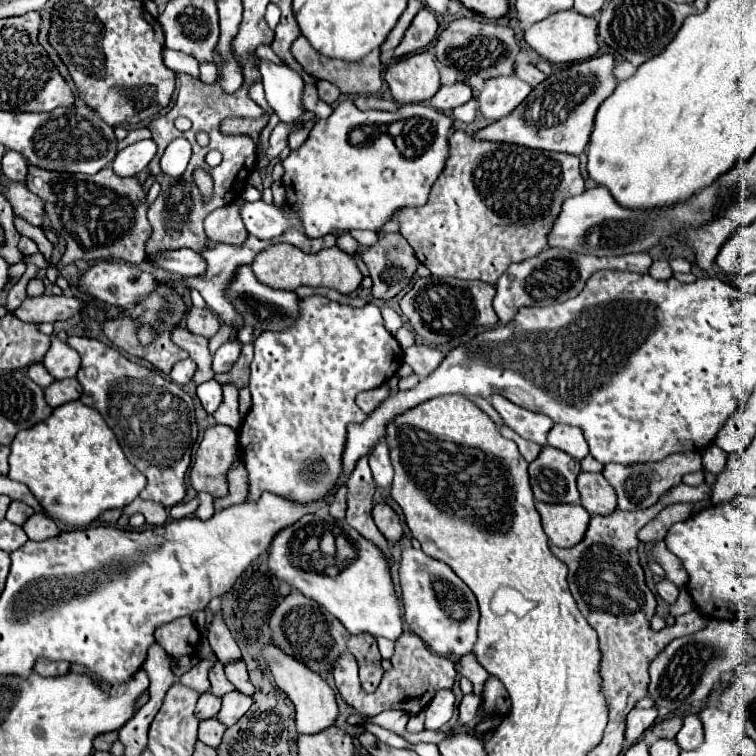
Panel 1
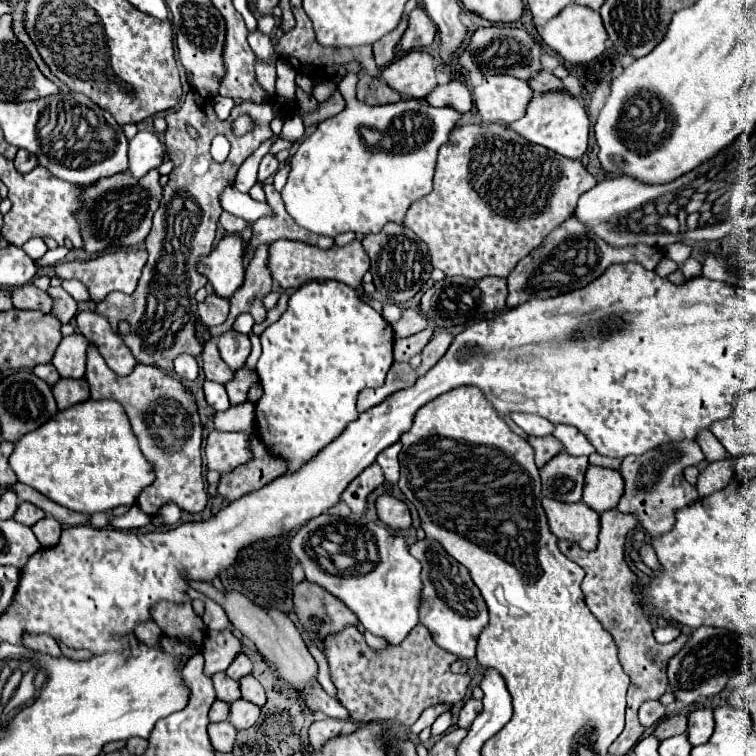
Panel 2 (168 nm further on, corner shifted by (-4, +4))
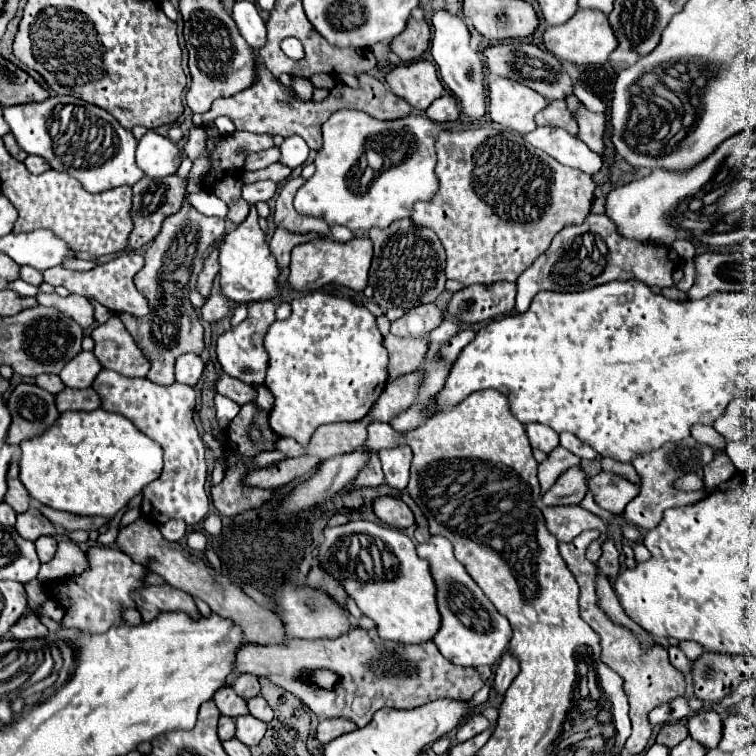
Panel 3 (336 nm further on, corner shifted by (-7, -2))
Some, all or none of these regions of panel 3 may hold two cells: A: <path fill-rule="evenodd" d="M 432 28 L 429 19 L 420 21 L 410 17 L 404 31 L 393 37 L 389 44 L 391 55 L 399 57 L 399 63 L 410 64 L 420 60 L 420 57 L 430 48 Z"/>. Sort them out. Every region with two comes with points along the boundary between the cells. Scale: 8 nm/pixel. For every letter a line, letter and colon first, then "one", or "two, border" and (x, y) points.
A: one

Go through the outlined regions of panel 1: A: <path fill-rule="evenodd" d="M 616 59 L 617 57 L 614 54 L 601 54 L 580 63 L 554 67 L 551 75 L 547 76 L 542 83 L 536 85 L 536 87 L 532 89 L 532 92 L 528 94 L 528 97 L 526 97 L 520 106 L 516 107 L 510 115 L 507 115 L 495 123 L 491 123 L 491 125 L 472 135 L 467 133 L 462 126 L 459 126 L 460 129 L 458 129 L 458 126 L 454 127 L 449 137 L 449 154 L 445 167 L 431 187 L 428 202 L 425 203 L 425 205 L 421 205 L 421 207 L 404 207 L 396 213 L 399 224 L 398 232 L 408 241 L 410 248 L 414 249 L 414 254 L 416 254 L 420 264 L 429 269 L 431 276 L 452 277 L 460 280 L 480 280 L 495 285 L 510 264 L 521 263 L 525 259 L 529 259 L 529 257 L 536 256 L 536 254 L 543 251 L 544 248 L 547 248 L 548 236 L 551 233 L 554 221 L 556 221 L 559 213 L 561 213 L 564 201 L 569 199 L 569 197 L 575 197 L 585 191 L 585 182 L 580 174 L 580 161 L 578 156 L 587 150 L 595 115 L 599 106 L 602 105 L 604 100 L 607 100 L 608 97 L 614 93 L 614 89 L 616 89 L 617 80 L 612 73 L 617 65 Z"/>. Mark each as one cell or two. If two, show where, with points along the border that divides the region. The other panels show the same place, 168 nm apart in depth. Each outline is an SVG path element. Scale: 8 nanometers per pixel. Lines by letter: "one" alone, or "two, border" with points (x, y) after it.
A: two, border (475, 134), (480, 139), (511, 142), (532, 148), (567, 152), (577, 156)

